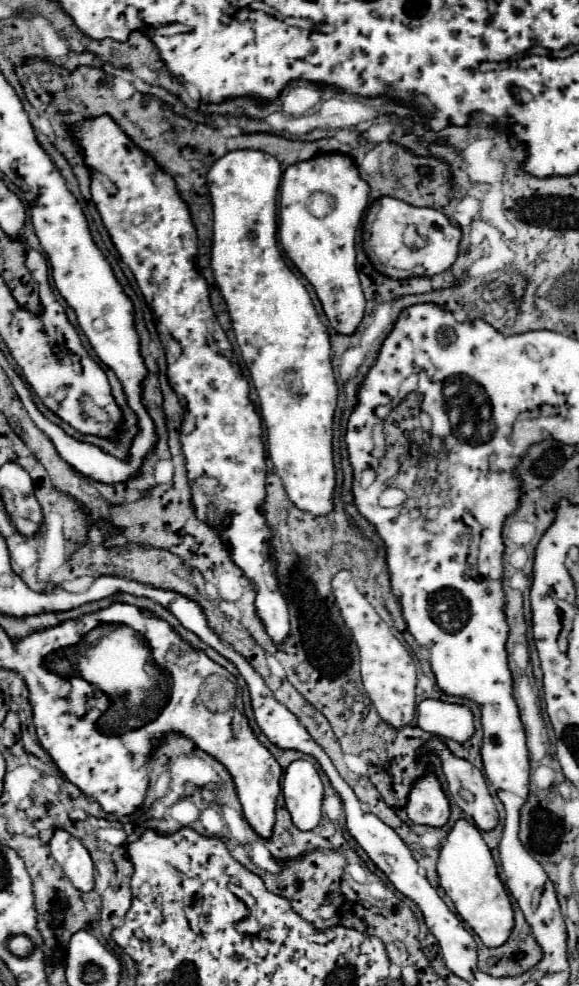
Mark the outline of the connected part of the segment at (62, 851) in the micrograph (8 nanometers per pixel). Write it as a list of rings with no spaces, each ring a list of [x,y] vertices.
[[[55,829],[49,848],[51,856],[60,865],[65,877],[73,883],[73,887],[79,891],[93,889],[95,867],[89,851],[81,841],[77,841],[77,837],[65,829]]]

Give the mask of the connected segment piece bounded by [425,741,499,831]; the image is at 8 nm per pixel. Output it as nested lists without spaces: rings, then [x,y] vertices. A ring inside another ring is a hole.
[[[443,741],[427,743],[425,749],[437,753],[437,755],[441,757],[443,773],[445,773],[445,777],[447,777],[447,781],[449,781],[449,793],[451,793],[451,797],[455,799],[455,803],[473,819],[473,823],[477,825],[477,829],[481,829],[481,831],[491,831],[491,829],[495,829],[497,823],[499,823],[499,817],[497,817],[497,809],[495,809],[493,797],[491,797],[491,793],[489,793],[489,789],[487,789],[487,783],[485,783],[483,773],[481,773],[475,765],[471,765],[469,761],[463,761],[463,759],[457,759],[455,755],[451,755],[451,753],[447,751],[447,747],[443,745]]]

